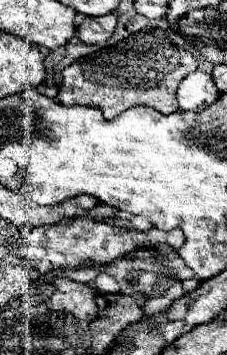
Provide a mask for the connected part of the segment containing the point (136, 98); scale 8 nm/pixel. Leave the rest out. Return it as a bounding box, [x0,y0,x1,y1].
[57,31,197,119]

